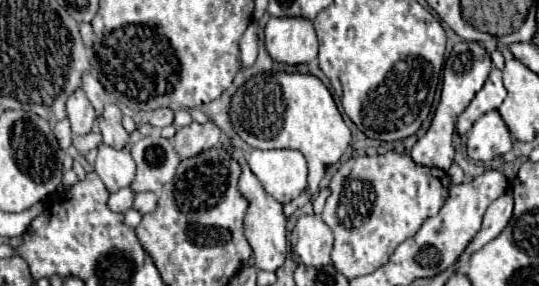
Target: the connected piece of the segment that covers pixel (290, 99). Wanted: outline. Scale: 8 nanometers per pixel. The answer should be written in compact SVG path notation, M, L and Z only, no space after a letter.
M284 71L258 73L236 89L230 99L228 115L240 139L254 149L298 149L308 161L310 193L318 191L326 169L340 161L350 143L350 129L328 87L314 75Z

